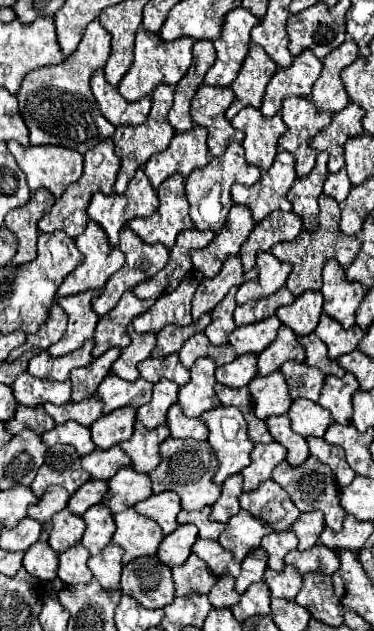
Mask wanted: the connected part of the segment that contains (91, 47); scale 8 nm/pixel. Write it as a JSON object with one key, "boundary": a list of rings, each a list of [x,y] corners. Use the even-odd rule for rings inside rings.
{"boundary":[[[93,20],[79,42],[79,48],[69,58],[65,58],[57,66],[39,68],[25,76],[21,90],[17,92],[17,100],[19,112],[29,128],[33,146],[59,144],[85,154],[89,148],[113,136],[115,128],[109,126],[109,122],[101,116],[99,106],[89,88],[91,74],[105,66],[109,54],[111,36],[107,30],[101,28],[99,20]]]}

